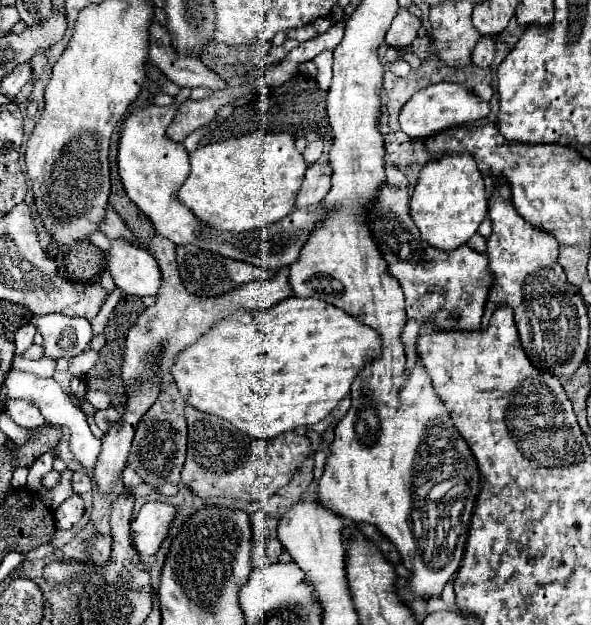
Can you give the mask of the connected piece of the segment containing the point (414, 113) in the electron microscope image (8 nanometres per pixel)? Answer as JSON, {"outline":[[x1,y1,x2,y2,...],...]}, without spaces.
{"outline":[[432,84,428,88,422,88,416,92,400,110,400,128,410,136,410,138,424,138,424,136,434,136,440,130,460,126,466,122,474,122,480,118,486,118,490,114,488,102,482,102,474,98,472,90,460,86,460,84]]}

